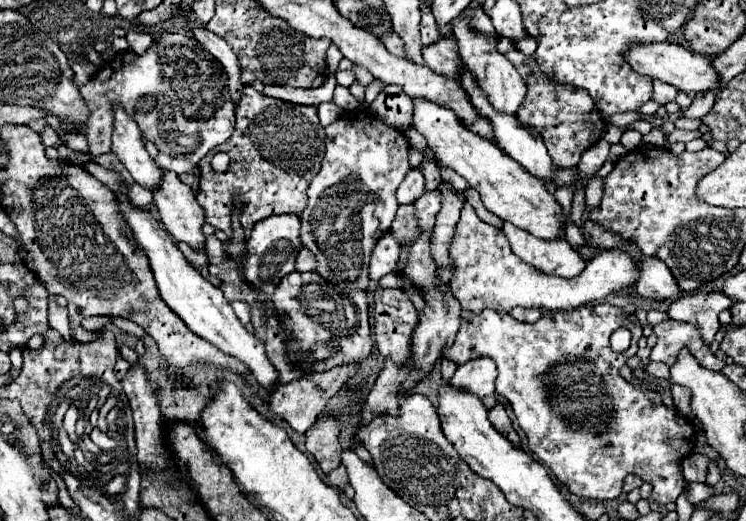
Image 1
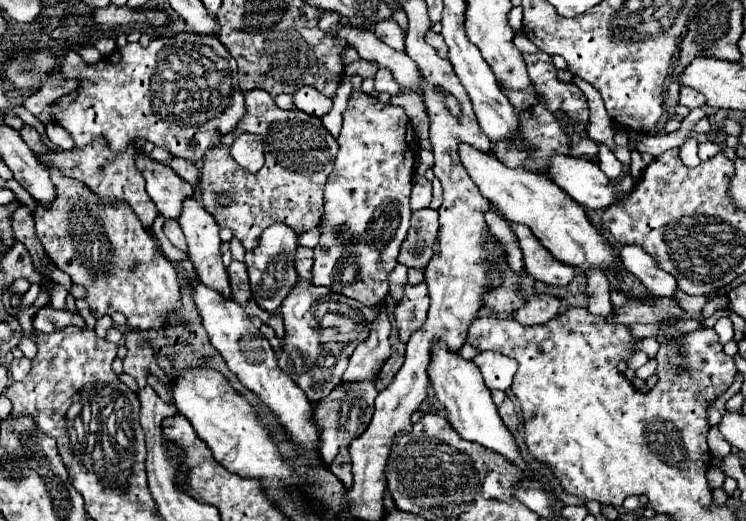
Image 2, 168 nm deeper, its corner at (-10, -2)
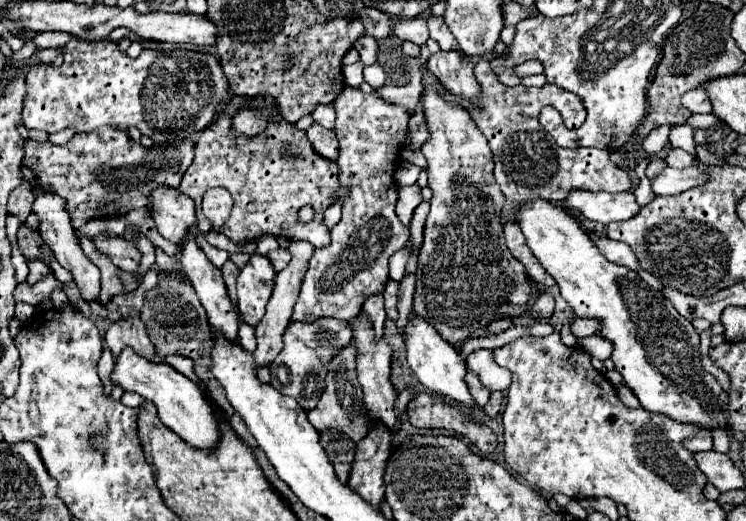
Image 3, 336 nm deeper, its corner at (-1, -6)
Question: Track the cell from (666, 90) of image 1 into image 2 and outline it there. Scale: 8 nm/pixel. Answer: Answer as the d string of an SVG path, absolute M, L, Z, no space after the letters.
M681 87L681 97L679 97L681 105L687 105L689 109L695 107L703 107L707 103L707 99L703 99L703 95L691 87Z

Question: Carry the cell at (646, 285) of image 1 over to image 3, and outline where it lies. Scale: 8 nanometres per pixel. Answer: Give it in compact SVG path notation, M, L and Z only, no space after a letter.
M590 233L590 237L594 239L596 247L600 249L600 253L602 253L608 261L618 263L618 265L624 265L624 267L628 267L628 269L632 269L632 271L638 271L638 269L640 269L638 259L636 259L634 251L630 249L630 245L618 243L618 241L612 241L612 239L608 239L608 237L594 235L594 233Z

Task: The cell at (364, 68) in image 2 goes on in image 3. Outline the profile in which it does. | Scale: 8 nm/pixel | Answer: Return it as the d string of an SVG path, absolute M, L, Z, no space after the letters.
M364 35L362 39L358 39L358 41L354 43L354 49L360 53L360 61L362 61L364 65L372 65L372 63L376 63L378 43L376 43L372 37Z

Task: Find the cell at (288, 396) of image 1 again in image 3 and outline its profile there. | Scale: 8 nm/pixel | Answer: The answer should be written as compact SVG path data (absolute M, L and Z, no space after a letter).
M382 295L368 297L364 301L364 305L362 305L362 315L366 315L372 321L372 327L376 329L376 339L382 339L382 335L384 335L384 319L386 319Z

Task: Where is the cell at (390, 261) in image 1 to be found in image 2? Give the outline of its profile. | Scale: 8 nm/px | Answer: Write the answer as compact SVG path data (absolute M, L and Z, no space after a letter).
M397 265L393 271L391 271L391 277L389 277L389 295L399 301L403 299L403 289L407 285L407 267L405 265Z

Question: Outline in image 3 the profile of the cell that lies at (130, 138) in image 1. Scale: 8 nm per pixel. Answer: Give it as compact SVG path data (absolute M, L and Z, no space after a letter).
M166 185L154 189L150 195L150 207L158 233L174 243L180 243L196 221L194 201L178 189L170 189Z

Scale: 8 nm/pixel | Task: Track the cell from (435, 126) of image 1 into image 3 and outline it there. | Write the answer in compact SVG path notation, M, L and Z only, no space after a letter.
M534 197L526 203L520 203L520 207L516 207L514 211L514 221L520 225L534 257L540 261L546 273L550 273L556 279L560 287L560 295L570 303L574 313L578 317L594 317L602 321L600 335L614 343L612 361L616 369L622 373L626 385L636 393L644 409L654 413L664 413L682 423L698 423L702 425L702 429L728 425L728 415L726 415L728 395L720 389L718 381L702 369L698 331L692 327L688 319L684 319L674 309L674 305L660 291L652 289L632 269L610 263L598 251L590 235L580 227L580 223L572 215L568 215L564 207L546 201L544 197Z

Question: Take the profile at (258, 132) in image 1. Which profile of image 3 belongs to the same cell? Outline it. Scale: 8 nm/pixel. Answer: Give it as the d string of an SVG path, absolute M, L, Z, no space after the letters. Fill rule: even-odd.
M232 97L218 119L200 133L194 149L194 161L178 187L182 193L196 201L198 231L208 231L208 219L200 209L202 195L210 187L226 187L234 197L234 209L220 231L236 245L256 241L262 235L274 235L310 241L314 247L326 247L328 229L322 223L322 215L324 209L332 205L332 195L338 189L338 165L318 155L306 133L296 129L296 125L280 119L276 109L270 113L270 125L266 125L266 133L256 137L234 137L232 117L238 109L240 97ZM302 205L314 207L314 221L298 223L296 213Z

